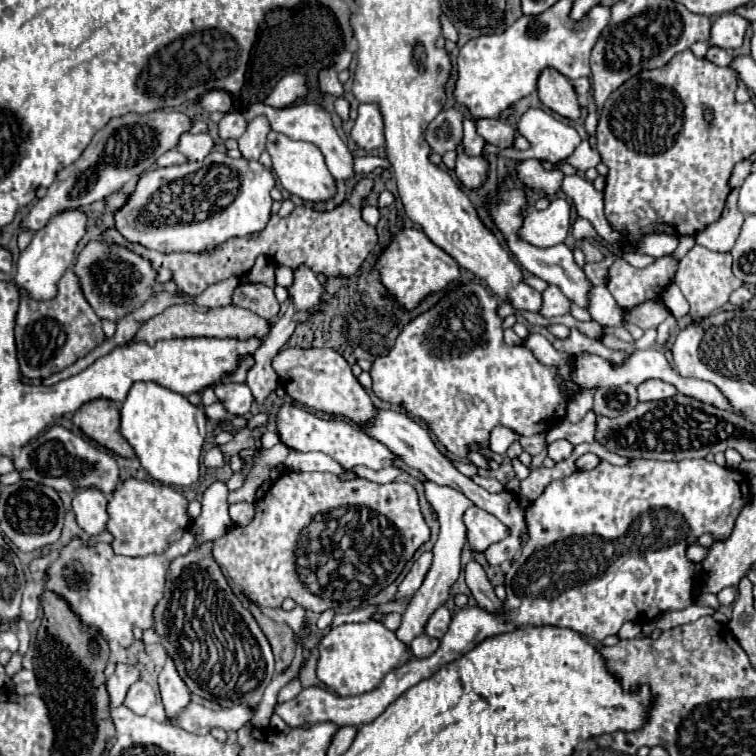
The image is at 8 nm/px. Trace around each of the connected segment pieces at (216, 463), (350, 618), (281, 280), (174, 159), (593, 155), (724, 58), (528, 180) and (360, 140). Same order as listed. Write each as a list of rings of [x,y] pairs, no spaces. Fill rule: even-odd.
[[[211,447],[205,457],[203,457],[203,463],[205,467],[223,467],[225,465],[225,459],[223,459],[223,453],[219,447]]]
[[[361,607],[361,609],[353,609],[351,613],[337,613],[331,621],[331,627],[339,627],[343,623],[363,623],[369,621],[371,615],[375,613],[377,607]]]
[[[277,265],[275,275],[277,275],[277,285],[281,285],[281,287],[291,287],[291,283],[293,283],[293,271],[291,271],[289,267]]]
[[[171,149],[171,151],[167,151],[165,155],[161,155],[161,159],[157,159],[157,165],[159,167],[169,167],[169,165],[181,165],[181,163],[185,163],[187,159],[185,159],[185,155],[183,153],[179,153],[177,149]]]
[[[583,141],[575,153],[567,159],[567,163],[571,163],[577,171],[587,171],[589,167],[597,167],[601,161],[601,155],[597,153],[595,147],[591,147],[589,141]]]
[[[711,47],[709,53],[707,53],[707,59],[719,67],[727,67],[729,65],[729,59],[733,59],[725,49],[719,49],[719,47]]]
[[[527,159],[517,165],[517,177],[531,189],[541,191],[545,195],[553,195],[561,189],[563,173],[557,169],[545,169],[539,161]]]
[[[375,103],[359,105],[359,117],[351,129],[351,139],[365,151],[373,151],[385,143],[383,117]]]

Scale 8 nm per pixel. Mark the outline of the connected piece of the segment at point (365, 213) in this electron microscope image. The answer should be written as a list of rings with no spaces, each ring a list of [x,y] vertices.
[[[371,205],[362,208],[361,216],[365,222],[373,226],[376,226],[381,218],[379,208]]]

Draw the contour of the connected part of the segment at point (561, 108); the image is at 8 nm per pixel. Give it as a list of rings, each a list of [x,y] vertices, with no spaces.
[[[545,69],[539,77],[539,99],[545,107],[567,119],[579,119],[579,103],[569,79],[555,69]]]

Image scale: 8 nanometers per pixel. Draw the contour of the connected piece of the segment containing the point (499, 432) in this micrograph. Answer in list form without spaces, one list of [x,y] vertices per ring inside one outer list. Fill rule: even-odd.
[[[495,427],[495,429],[491,431],[491,449],[493,449],[495,453],[503,455],[503,453],[509,449],[509,445],[511,445],[513,441],[517,441],[517,439],[519,439],[519,435],[517,435],[515,431],[511,431],[511,429],[507,429],[507,427]]]

